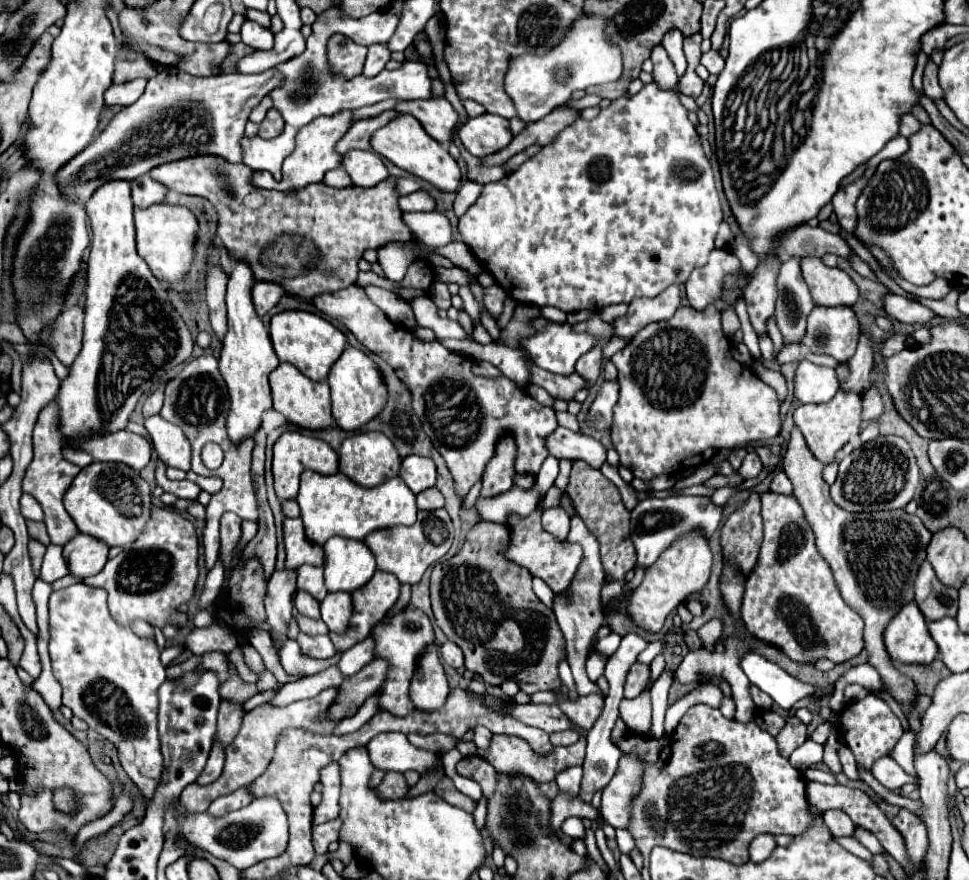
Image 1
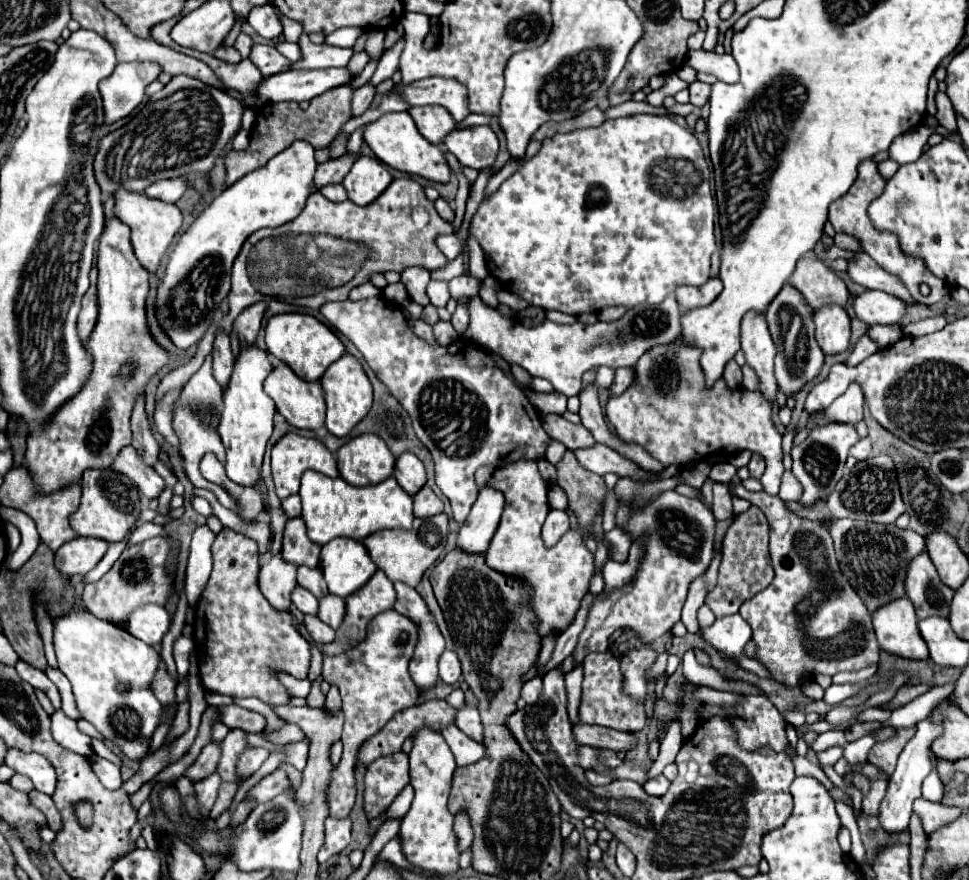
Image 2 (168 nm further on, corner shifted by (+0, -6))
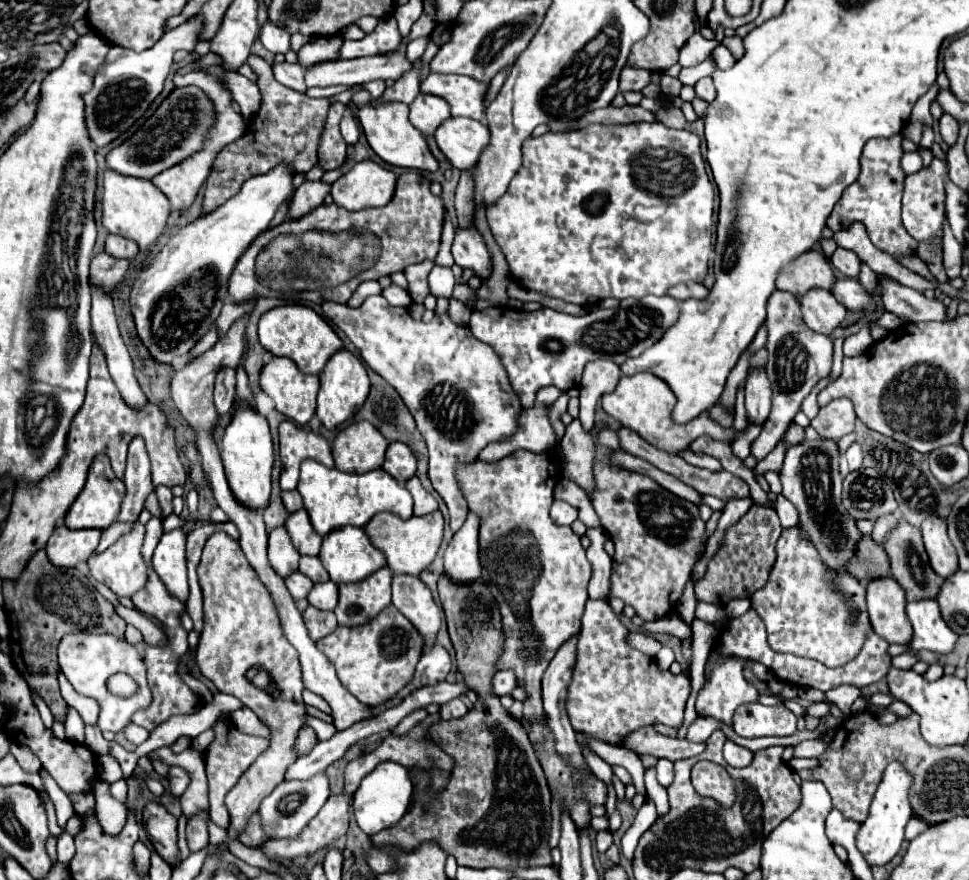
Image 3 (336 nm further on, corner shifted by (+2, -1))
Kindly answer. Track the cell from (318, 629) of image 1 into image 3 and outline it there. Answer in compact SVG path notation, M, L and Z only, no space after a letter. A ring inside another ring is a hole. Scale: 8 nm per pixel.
M308 606L302 616L304 616L306 628L308 628L312 640L320 640L322 636L328 636L328 634L334 632L336 626L338 626L334 612L318 610L318 608L314 608L314 606Z

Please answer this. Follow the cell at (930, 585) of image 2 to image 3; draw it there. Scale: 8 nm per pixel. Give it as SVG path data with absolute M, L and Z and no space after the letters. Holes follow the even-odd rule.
M900 518L898 524L888 532L888 536L884 540L884 550L886 550L888 560L890 560L892 578L904 588L908 602L910 600L924 600L924 598L936 598L938 596L944 578L934 574L934 570L932 570L932 566L928 562L924 544L922 544L922 534L920 534L918 528L914 528L904 518Z

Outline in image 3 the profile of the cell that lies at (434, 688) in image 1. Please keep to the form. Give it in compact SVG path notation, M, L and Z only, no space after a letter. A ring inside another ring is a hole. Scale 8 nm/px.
M392 576L392 604L422 632L426 644L434 644L442 610L436 606L428 586L416 576Z

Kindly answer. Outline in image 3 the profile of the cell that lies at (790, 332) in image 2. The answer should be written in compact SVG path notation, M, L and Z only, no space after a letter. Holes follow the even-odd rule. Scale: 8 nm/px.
M776 290L770 296L766 326L768 326L766 348L770 348L770 360L766 366L766 374L772 384L772 410L770 410L770 416L768 416L760 436L752 444L752 456L756 456L758 460L762 460L766 454L770 454L774 450L774 446L780 442L780 438L792 424L796 412L800 410L802 400L810 394L812 386L830 374L832 354L834 354L832 338L816 334L810 328L806 328L802 314L798 310L798 300L792 294Z

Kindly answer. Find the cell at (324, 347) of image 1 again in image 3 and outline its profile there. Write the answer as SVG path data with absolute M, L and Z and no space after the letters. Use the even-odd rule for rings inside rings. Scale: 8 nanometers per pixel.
M288 304L278 306L262 314L258 322L258 334L262 346L272 352L274 356L286 356L298 364L298 368L306 374L320 374L326 362L334 352L342 348L342 340L332 330L332 326L318 316L312 308L300 306L300 304Z

